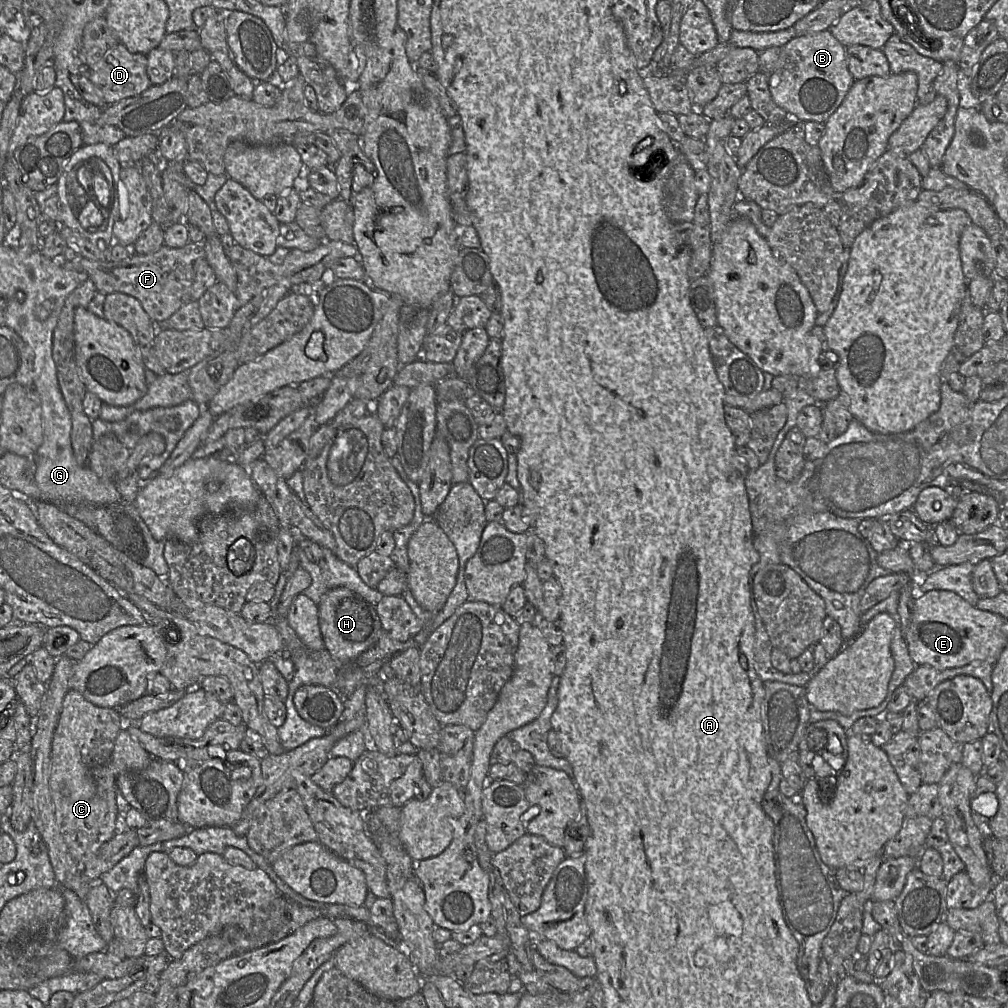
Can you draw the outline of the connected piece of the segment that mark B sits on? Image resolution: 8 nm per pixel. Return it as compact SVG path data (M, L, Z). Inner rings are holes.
M829 31L795 36L780 46L776 65L768 74L771 97L775 104L797 121L825 123L844 100L855 79L851 75L843 46Z

